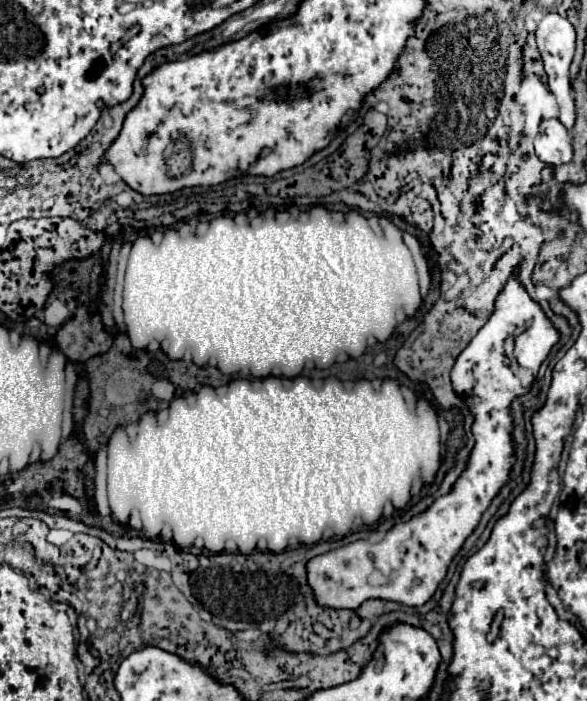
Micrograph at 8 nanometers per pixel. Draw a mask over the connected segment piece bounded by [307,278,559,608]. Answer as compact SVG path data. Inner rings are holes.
M511 278L497 298L493 316L459 354L451 370L453 390L457 396L463 396L473 414L471 432L475 436L475 446L465 470L449 494L437 498L425 512L415 514L411 520L395 524L381 542L369 544L367 540L357 540L315 556L307 570L309 586L321 606L357 608L367 598L385 598L407 606L421 606L435 594L453 556L475 530L481 514L487 510L501 486L509 480L509 470L515 460L509 404L515 396L523 394L517 368L527 368L537 374L541 362L547 358L557 340L559 332L545 318L539 304L525 294L525 288L515 278ZM375 570L379 570L379 576L385 576L385 584L371 584L369 578Z

